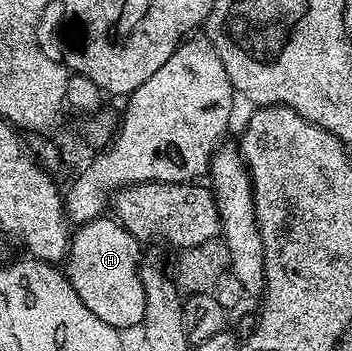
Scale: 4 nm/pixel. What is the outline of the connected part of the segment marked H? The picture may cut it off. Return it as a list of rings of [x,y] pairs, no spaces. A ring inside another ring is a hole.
[[[113,217],[94,219],[77,229],[79,231],[71,234],[70,248],[64,260],[64,274],[72,289],[76,289],[76,297],[108,325],[121,329],[141,324],[145,303],[138,269],[144,256],[138,239]]]

